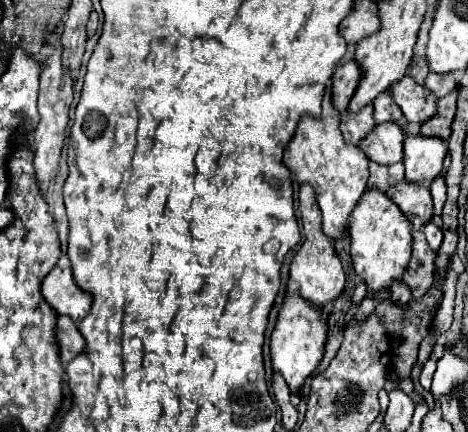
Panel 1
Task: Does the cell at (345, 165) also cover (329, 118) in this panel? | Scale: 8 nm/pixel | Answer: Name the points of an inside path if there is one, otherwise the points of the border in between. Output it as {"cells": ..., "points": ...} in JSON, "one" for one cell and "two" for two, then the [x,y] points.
{"cells":"one","points":[[336,159]]}

